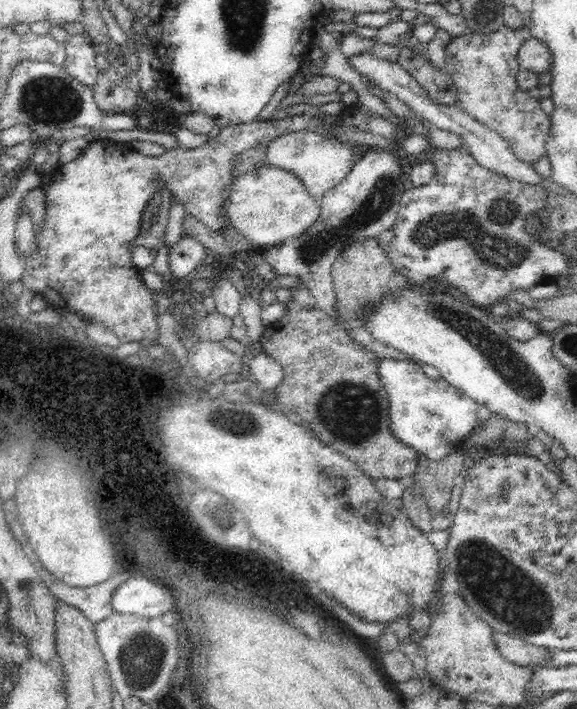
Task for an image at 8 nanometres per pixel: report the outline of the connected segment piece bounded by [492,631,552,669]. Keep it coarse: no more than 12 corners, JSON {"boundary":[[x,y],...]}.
{"boundary":[[494,631],[500,655],[518,667],[539,669],[550,650]]}

